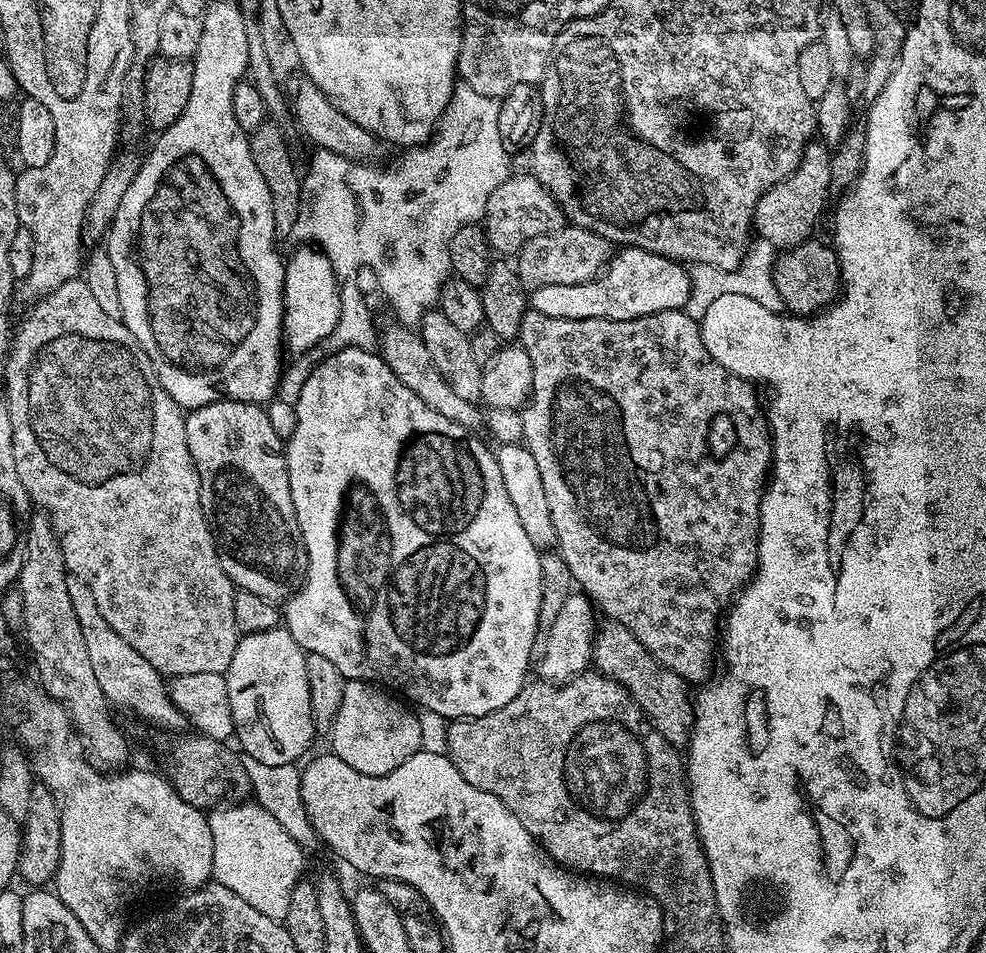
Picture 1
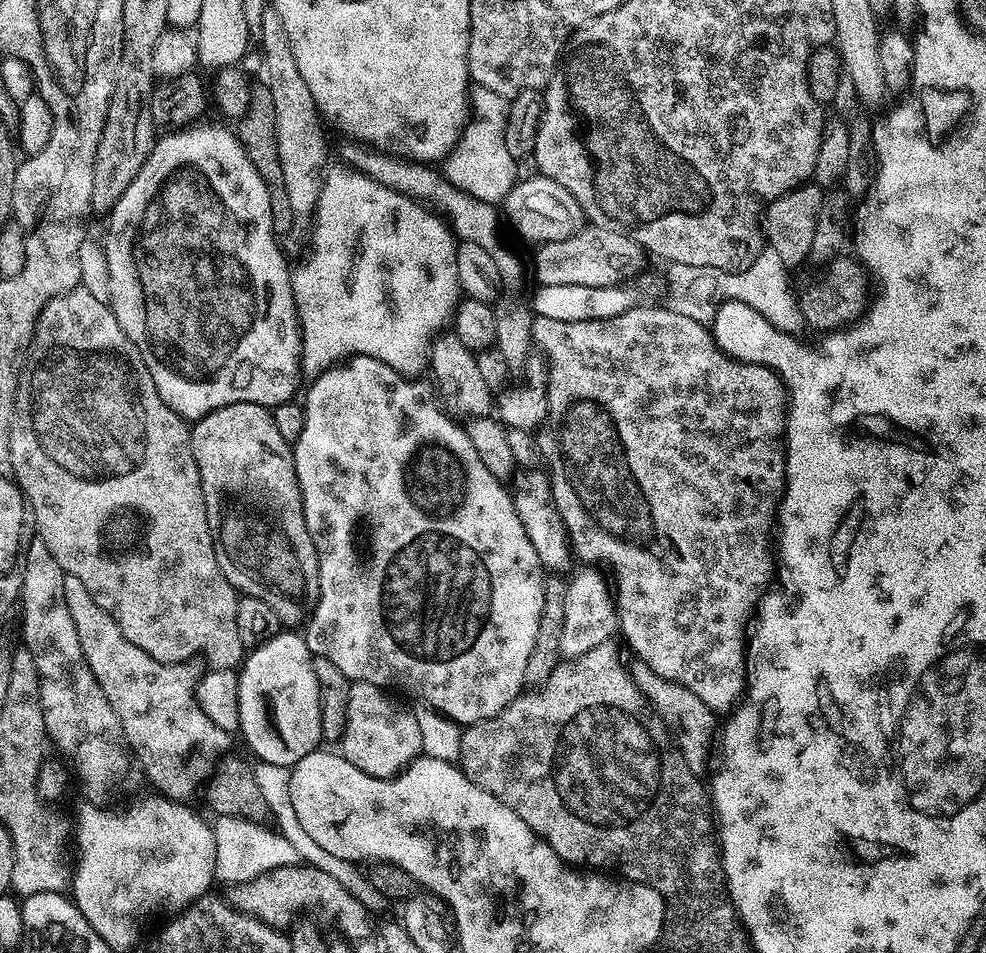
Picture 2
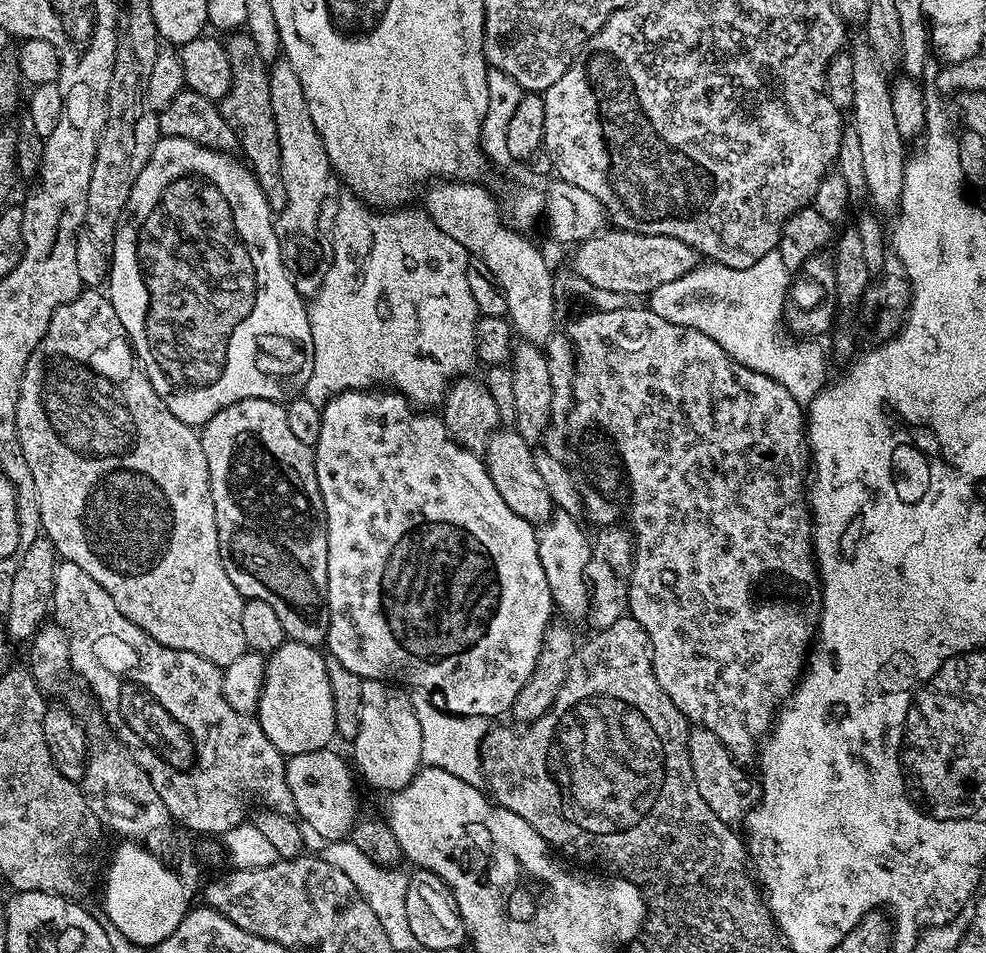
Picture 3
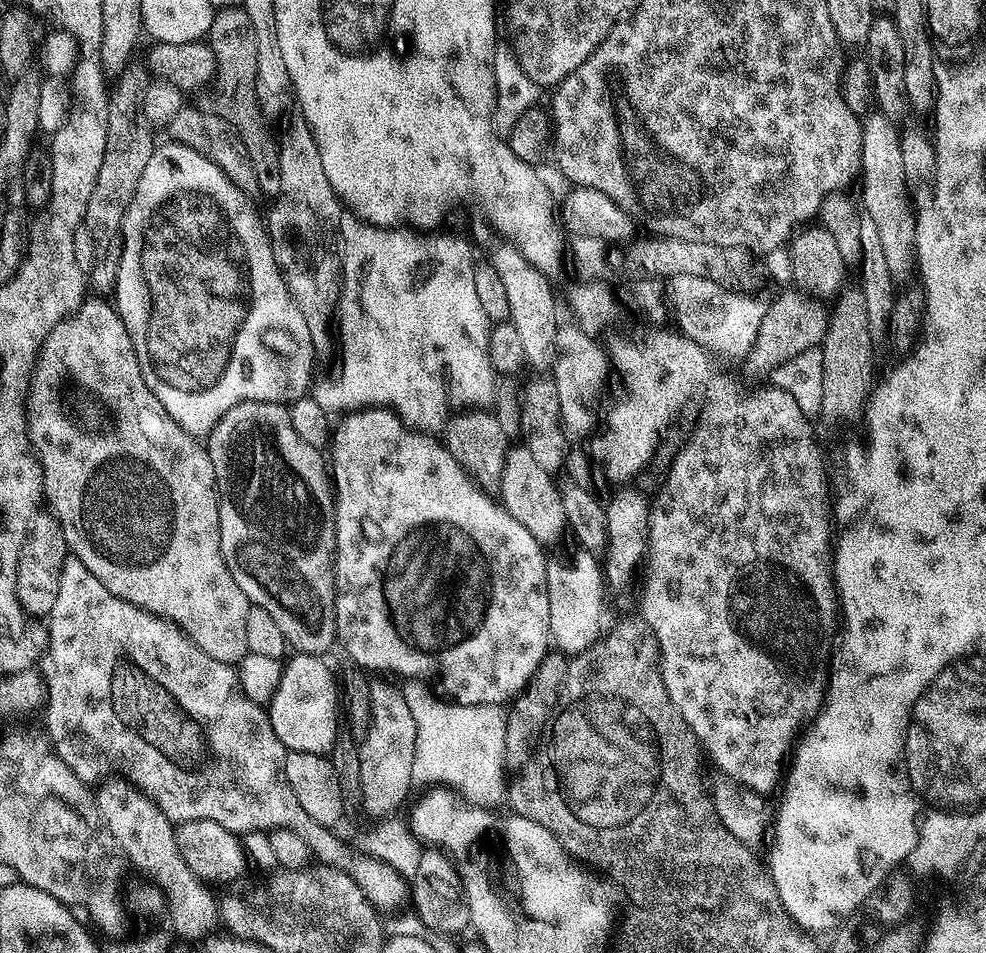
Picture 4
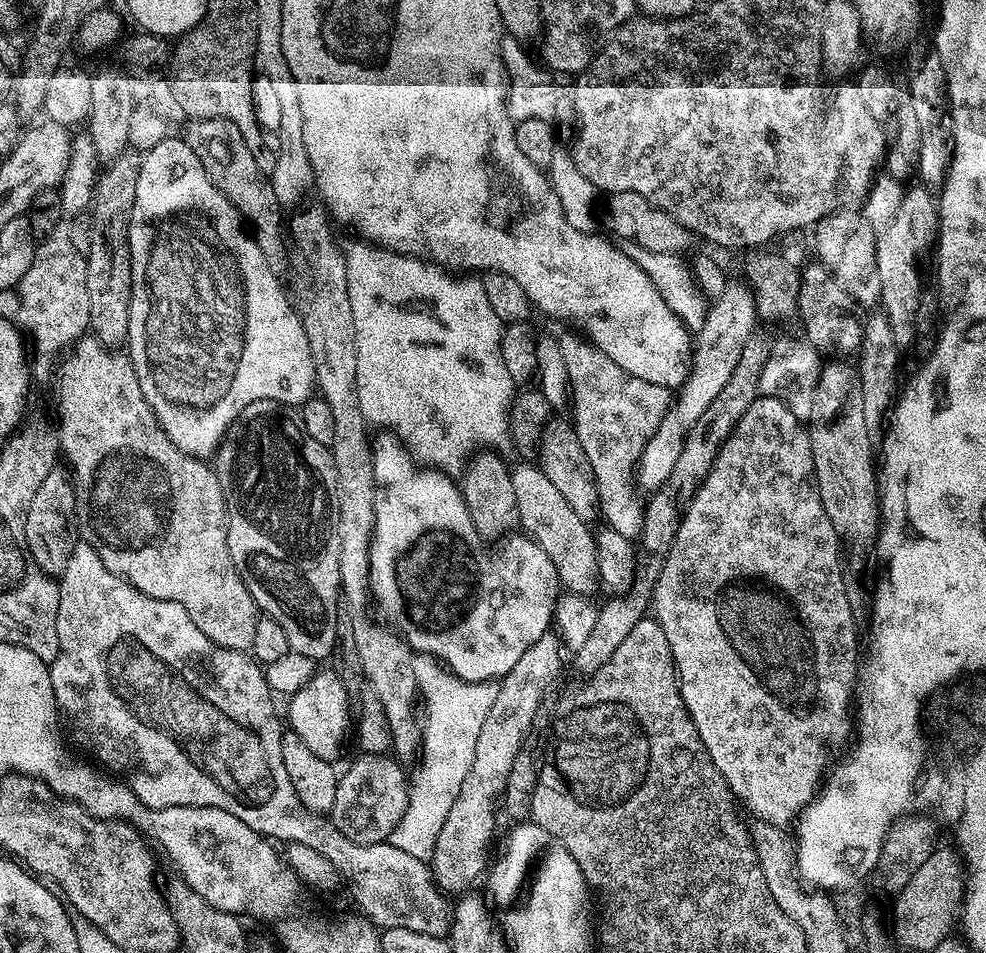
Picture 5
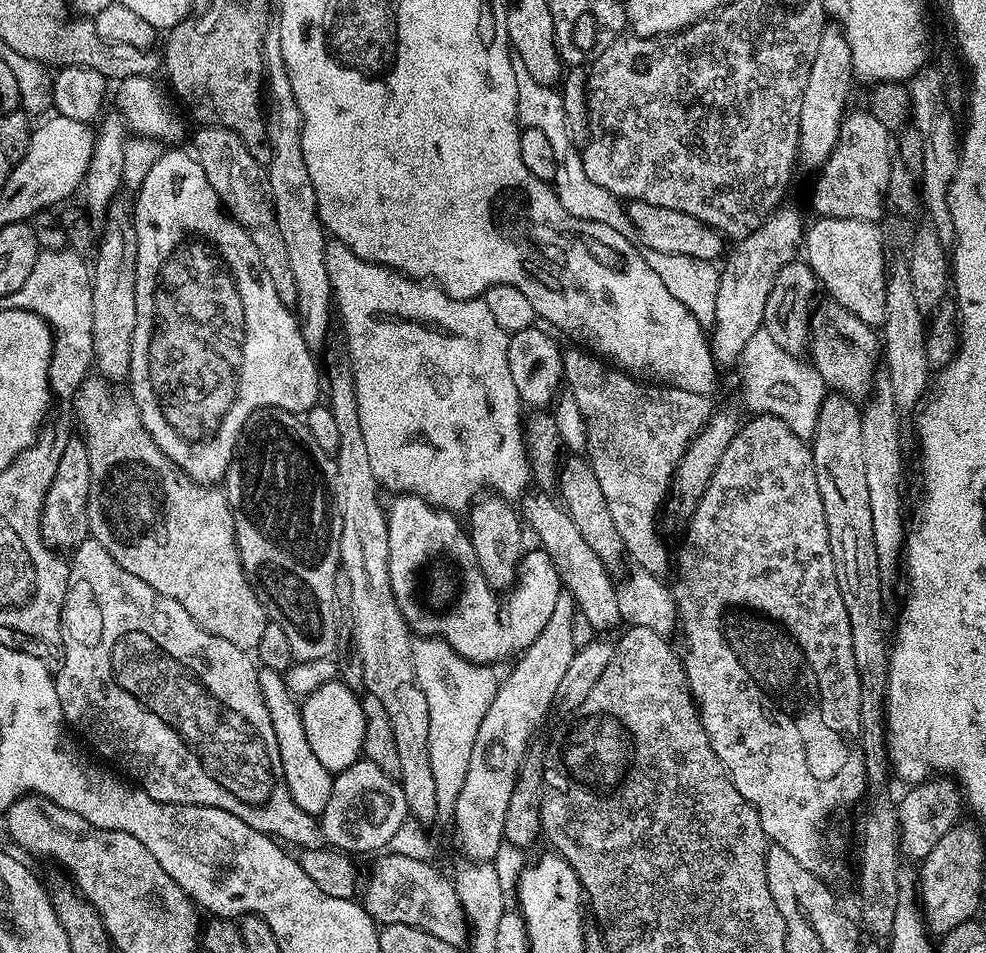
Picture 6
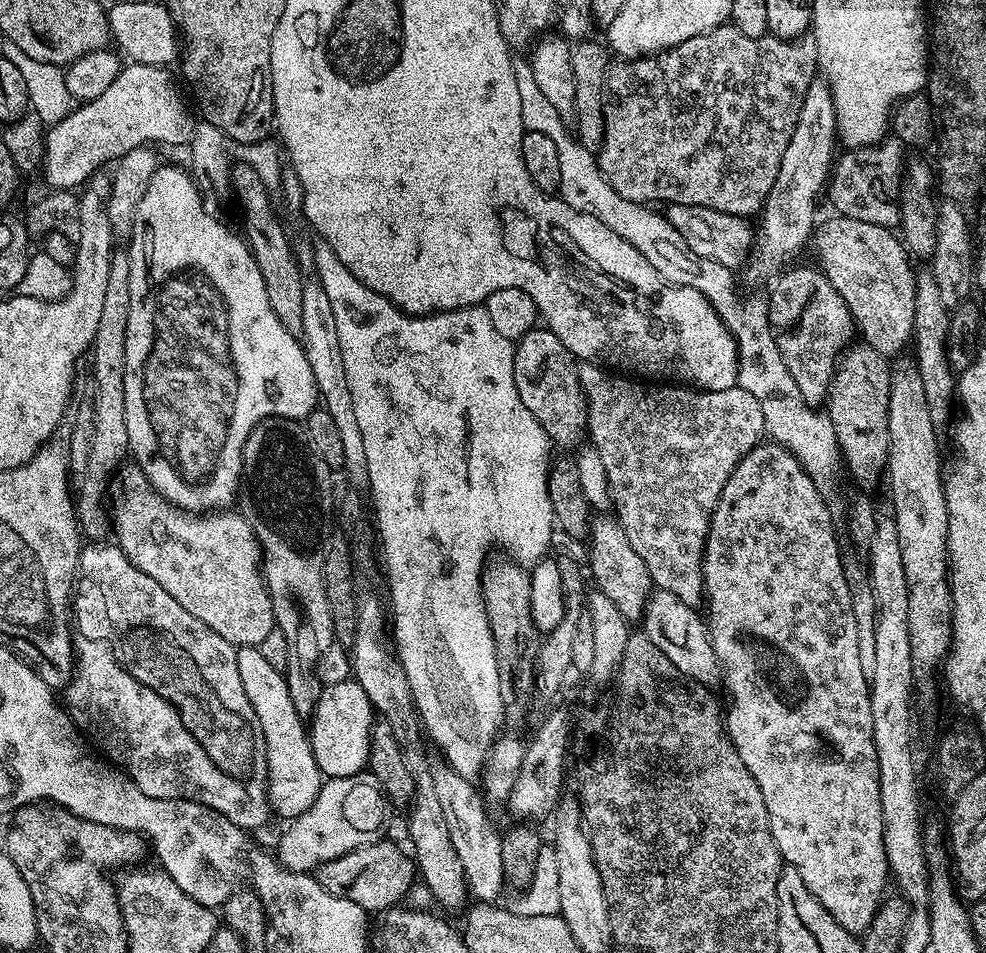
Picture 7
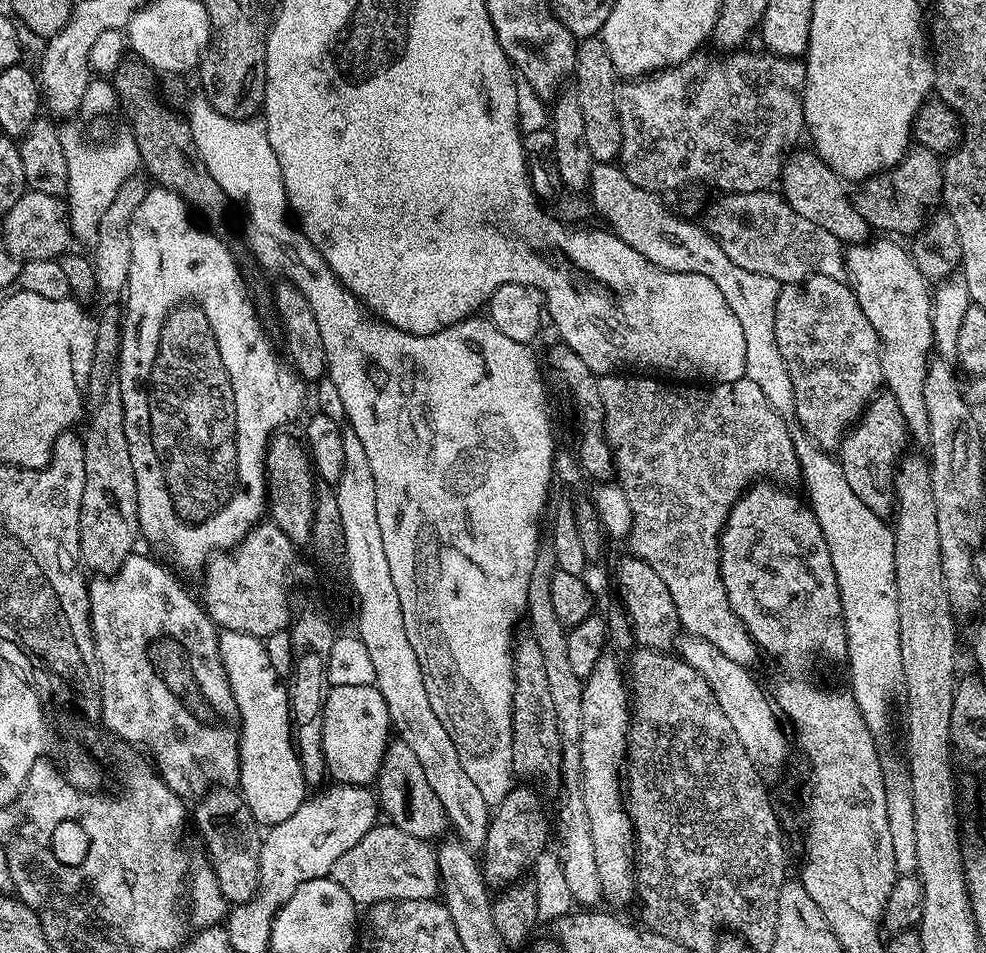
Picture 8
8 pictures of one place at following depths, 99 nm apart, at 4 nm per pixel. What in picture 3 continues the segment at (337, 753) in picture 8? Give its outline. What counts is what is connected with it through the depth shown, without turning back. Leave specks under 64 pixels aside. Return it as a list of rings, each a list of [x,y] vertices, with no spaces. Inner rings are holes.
[[[288,640],[267,657],[264,689],[255,715],[270,742],[285,757],[329,747],[336,736],[334,694],[330,694],[329,661],[319,647]],[[321,652],[321,653],[320,653]],[[325,660],[325,661],[324,661]],[[328,663],[328,664],[327,664]]]

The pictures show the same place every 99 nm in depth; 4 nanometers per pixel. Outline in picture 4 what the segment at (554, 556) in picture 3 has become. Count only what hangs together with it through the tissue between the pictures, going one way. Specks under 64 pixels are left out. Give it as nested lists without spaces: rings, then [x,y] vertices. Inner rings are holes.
[[[577,551],[577,556],[569,564],[549,563],[546,570],[546,590],[550,598],[550,634],[551,643],[565,656],[571,658],[587,648],[592,648],[603,640],[614,623],[614,615],[608,609],[608,600],[604,597],[606,593],[606,581],[601,561],[593,556],[591,552]]]

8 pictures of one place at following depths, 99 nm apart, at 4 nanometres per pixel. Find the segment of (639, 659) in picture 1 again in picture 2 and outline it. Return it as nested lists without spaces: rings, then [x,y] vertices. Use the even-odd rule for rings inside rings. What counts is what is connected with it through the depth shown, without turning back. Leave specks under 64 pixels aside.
[[[639,662],[633,663],[630,668],[632,677],[642,690],[648,703],[658,715],[660,721],[668,727],[668,731],[680,753],[684,756],[686,766],[694,773],[703,773],[703,768],[708,764],[708,751],[712,748],[712,739],[718,736],[718,716],[698,698],[698,694],[690,694],[684,686],[678,686],[673,680],[666,680],[654,674],[650,666]]]

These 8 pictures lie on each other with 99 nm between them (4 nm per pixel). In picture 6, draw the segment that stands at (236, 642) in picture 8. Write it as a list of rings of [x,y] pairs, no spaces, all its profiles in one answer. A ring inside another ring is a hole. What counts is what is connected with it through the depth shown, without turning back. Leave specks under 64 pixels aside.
[[[260,668],[260,689],[266,702],[266,710],[270,710],[270,722],[274,722],[274,734],[278,738],[278,754],[282,758],[282,774],[286,778],[286,786],[290,790],[290,798],[306,810],[306,814],[319,817],[326,810],[326,802],[330,802],[333,773],[318,762],[310,741],[306,738],[306,726],[302,722],[301,705],[297,697],[286,686],[281,673]]]

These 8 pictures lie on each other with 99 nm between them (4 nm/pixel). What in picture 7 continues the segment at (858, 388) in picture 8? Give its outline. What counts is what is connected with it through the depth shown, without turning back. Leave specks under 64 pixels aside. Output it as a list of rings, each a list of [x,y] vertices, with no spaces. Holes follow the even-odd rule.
[[[819,267],[792,268],[788,273],[786,272],[773,286],[772,297],[768,300],[768,309],[766,309],[768,327],[772,329],[772,337],[778,346],[778,354],[782,362],[786,362],[786,370],[790,370],[790,378],[794,378],[794,386],[798,386],[798,394],[808,404],[820,406],[827,401],[828,388],[832,385],[832,375],[836,373],[838,357],[845,348],[849,347],[853,339],[851,338],[854,336],[852,315],[846,302],[842,302],[842,294],[838,294],[838,290],[830,286],[830,282]]]

